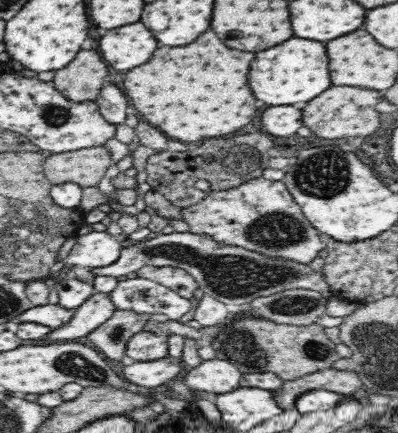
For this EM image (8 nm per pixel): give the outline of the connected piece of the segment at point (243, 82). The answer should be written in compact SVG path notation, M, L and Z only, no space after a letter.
M209 30L189 46L177 46L177 50L169 50L169 46L157 48L145 66L127 72L125 86L133 106L167 136L181 142L217 138L239 130L257 114L257 100L247 80L253 58L253 52L227 48Z

